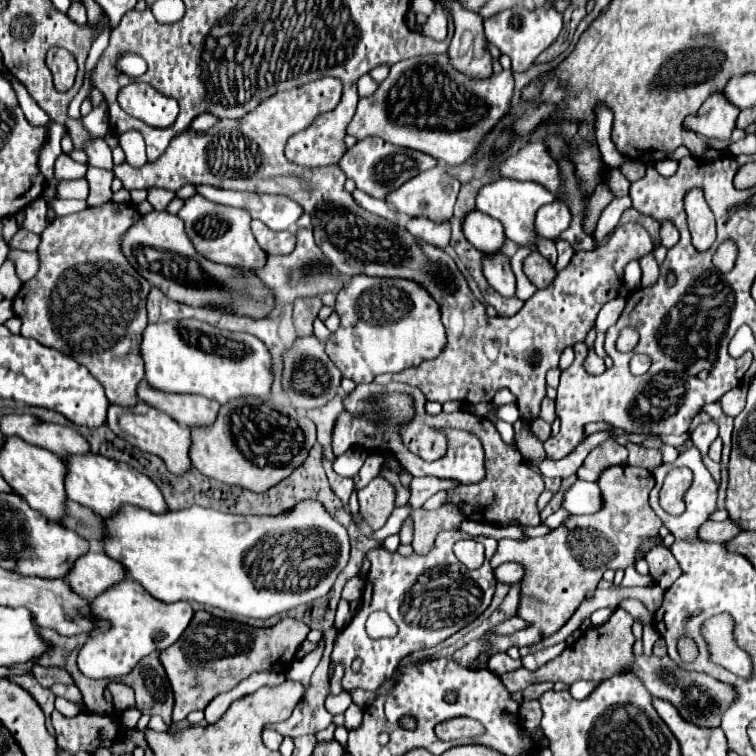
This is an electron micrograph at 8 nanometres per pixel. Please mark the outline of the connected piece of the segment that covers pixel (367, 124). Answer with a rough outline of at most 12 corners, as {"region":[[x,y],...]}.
{"region":[[399,61],[347,133],[459,165],[507,113],[513,71]]}

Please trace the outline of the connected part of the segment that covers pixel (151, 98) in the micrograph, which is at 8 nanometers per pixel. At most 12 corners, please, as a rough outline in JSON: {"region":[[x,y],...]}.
{"region":[[145,83],[127,85],[121,109],[151,127],[175,123],[179,105]]}

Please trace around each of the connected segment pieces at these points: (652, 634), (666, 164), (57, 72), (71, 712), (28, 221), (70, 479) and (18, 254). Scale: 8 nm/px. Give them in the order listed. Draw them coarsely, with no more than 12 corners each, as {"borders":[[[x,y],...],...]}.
{"borders":[[[655,625],[643,629],[643,653],[653,655],[653,645],[659,639]],[[663,159],[655,163],[657,173],[669,177],[677,171],[677,161]],[[49,51],[47,67],[55,89],[69,91],[77,61],[69,51]],[[62,697],[55,699],[56,710],[69,718],[80,713],[79,705]],[[43,197],[25,209],[23,227],[41,235],[51,225]],[[95,453],[65,461],[67,497],[109,519],[167,513],[159,487]],[[9,247],[7,261],[15,263],[21,281],[29,281],[39,267],[37,253]]]}

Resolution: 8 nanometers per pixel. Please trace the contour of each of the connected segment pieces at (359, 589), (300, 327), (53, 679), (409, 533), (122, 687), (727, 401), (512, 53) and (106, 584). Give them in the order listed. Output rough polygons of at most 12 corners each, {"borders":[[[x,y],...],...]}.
{"borders":[[[359,577],[349,579],[343,587],[343,599],[353,601],[363,595]],[[297,299],[293,323],[297,337],[313,335],[321,299]],[[45,669],[45,687],[73,683],[65,669]],[[413,519],[403,521],[399,537],[401,545],[411,545]],[[111,681],[115,705],[129,709],[135,705],[133,689],[129,685]],[[741,383],[721,397],[721,409],[737,417],[745,407],[749,383]],[[527,11],[483,19],[487,41],[525,71],[557,39],[563,17]],[[89,551],[69,571],[75,593],[93,601],[125,567],[107,553]]]}

